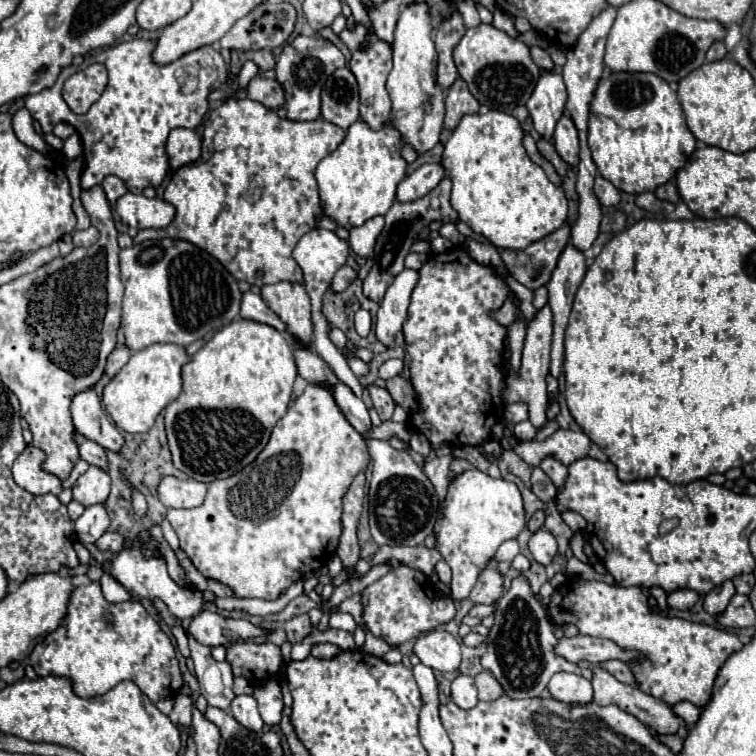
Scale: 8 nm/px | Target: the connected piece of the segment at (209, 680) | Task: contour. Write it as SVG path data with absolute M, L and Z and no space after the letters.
M188 635L188 643L190 643L190 651L192 651L192 661L194 661L194 669L196 669L196 677L200 681L200 691L206 697L208 705L218 707L218 709L228 709L232 699L236 697L232 691L232 667L228 661L218 663L212 657L212 649L206 645L196 643L190 635Z

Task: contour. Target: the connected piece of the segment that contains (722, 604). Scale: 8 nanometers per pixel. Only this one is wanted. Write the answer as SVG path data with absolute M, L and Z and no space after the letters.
M724 581L722 585L714 587L714 589L706 595L706 599L704 599L704 609L706 609L710 615L714 615L714 617L722 615L722 613L726 611L726 607L728 607L730 599L734 597L734 593L736 593L736 591L734 591L732 581Z

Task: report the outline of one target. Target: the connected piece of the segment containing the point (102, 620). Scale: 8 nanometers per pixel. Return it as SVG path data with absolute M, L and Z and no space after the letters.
M98 581L72 591L68 613L64 615L60 627L30 653L30 665L40 677L68 677L80 697L104 695L120 681L130 679L154 703L162 697L176 697L180 693L182 673L174 661L176 655L170 637L160 629L156 619L142 607L142 603L108 603Z

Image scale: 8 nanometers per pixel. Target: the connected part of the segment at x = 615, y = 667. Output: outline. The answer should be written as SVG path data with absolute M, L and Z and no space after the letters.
M618 659L598 663L598 667L600 667L600 669L604 669L604 671L610 671L610 673L612 673L612 675L614 675L618 681L622 681L622 683L636 685L634 675L632 675L632 671L628 669L628 665L626 665L626 663L622 663L622 661L618 661Z

